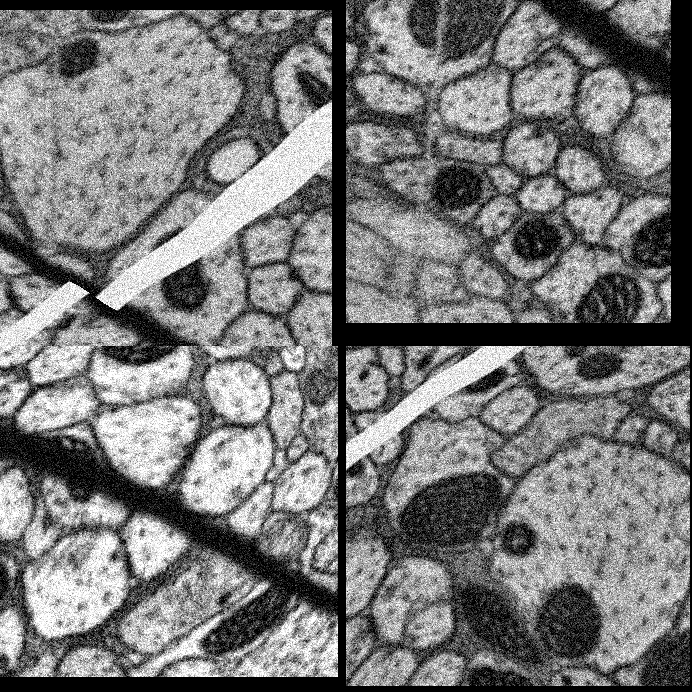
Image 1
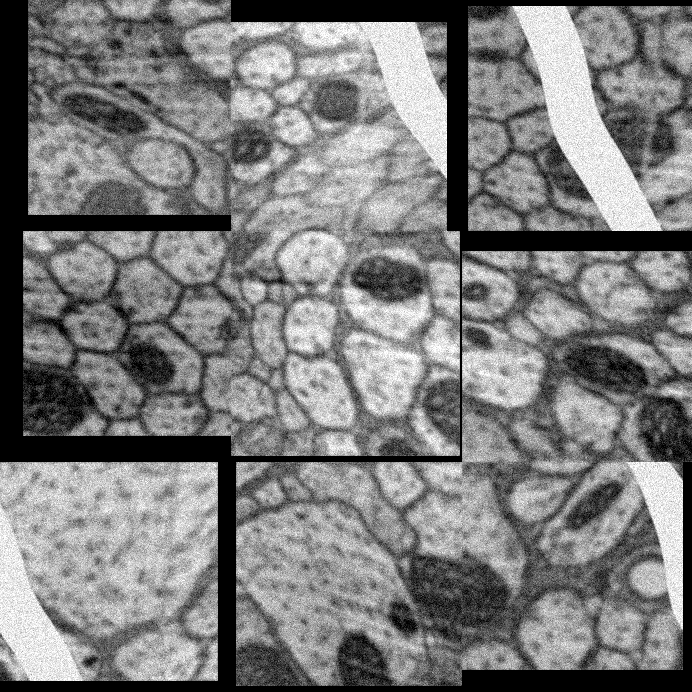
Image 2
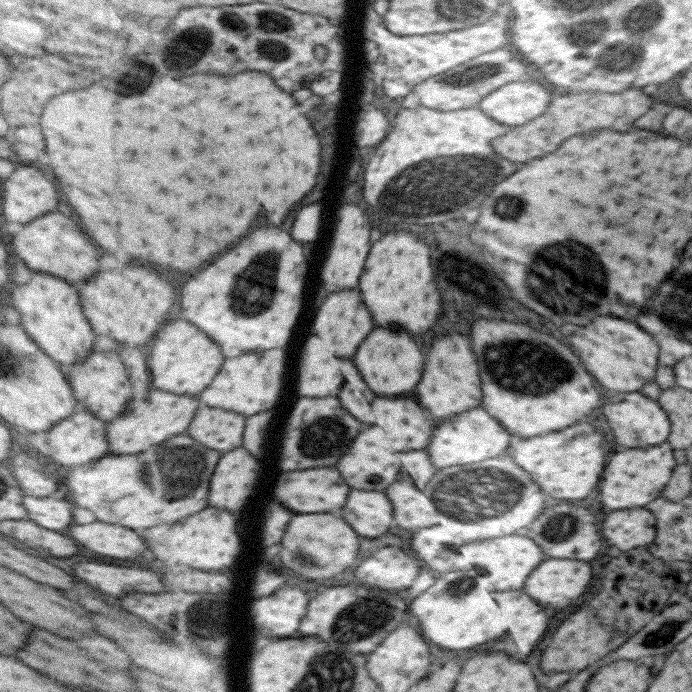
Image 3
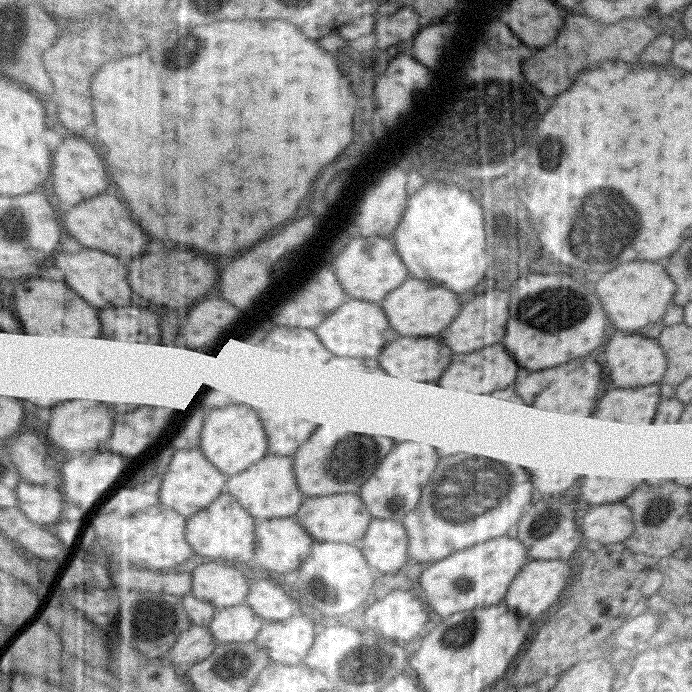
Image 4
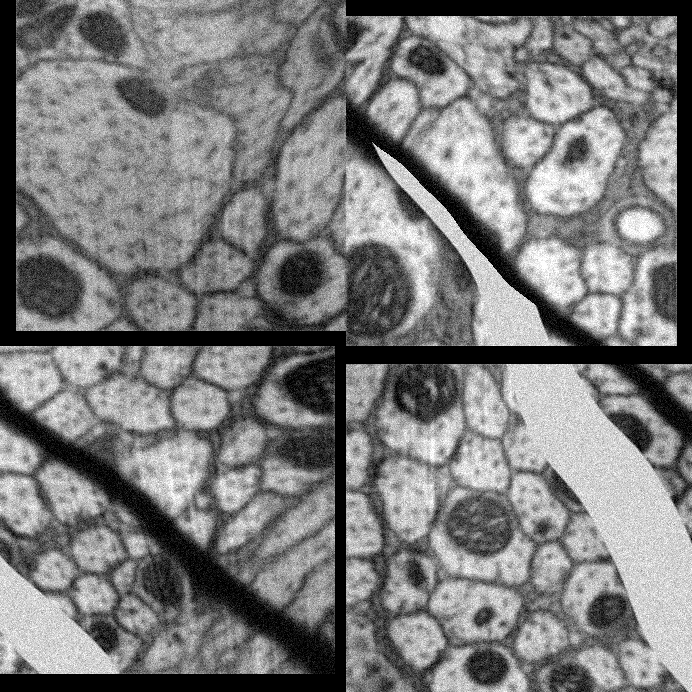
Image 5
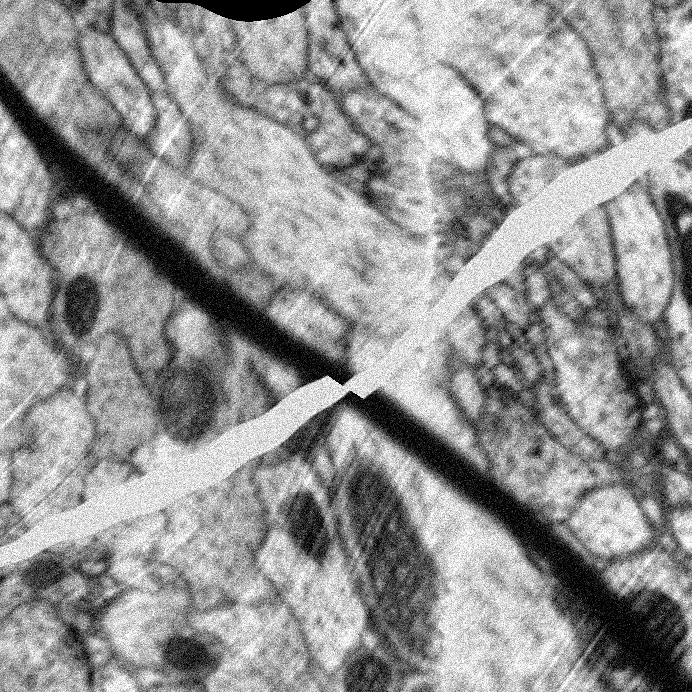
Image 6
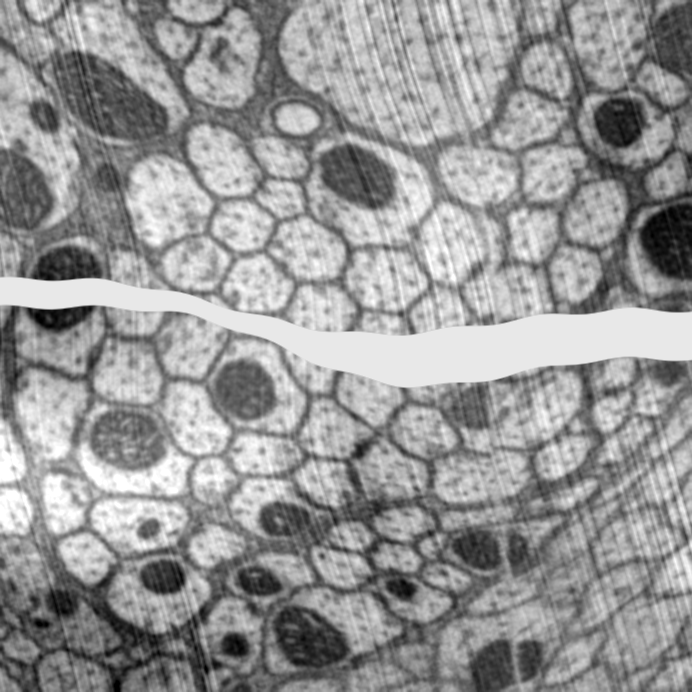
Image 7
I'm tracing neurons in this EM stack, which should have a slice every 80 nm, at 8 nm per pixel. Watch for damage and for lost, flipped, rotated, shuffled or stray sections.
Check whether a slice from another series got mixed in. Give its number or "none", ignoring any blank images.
6

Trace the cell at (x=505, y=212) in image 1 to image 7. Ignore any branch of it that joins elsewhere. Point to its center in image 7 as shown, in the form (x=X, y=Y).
(x=444, y=576)

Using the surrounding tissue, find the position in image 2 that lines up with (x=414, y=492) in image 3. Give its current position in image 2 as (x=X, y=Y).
(x=84, y=423)

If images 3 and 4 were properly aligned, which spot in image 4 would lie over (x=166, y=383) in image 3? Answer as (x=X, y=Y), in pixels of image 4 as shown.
(x=200, y=342)

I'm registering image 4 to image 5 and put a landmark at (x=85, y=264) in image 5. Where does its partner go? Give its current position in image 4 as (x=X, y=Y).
(x=259, y=248)

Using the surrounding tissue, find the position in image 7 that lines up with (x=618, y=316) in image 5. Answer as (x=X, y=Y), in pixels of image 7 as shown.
(x=300, y=196)

